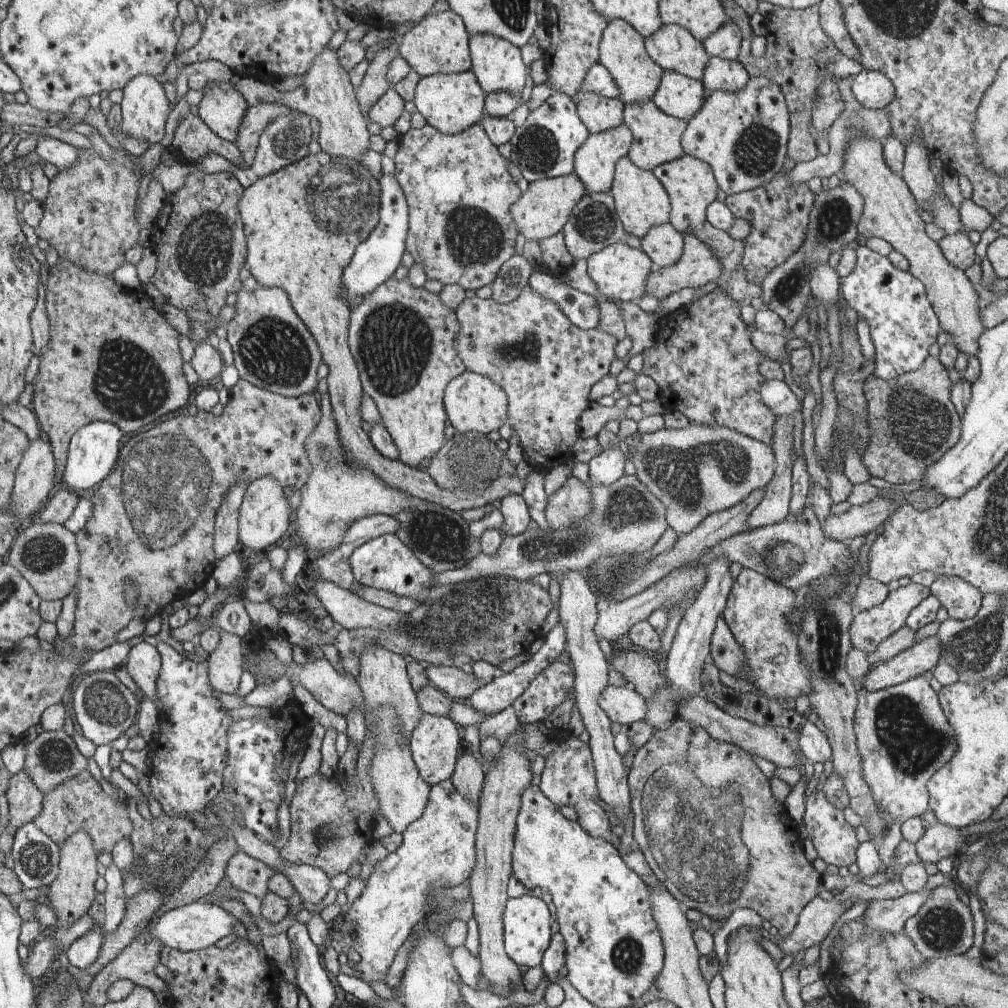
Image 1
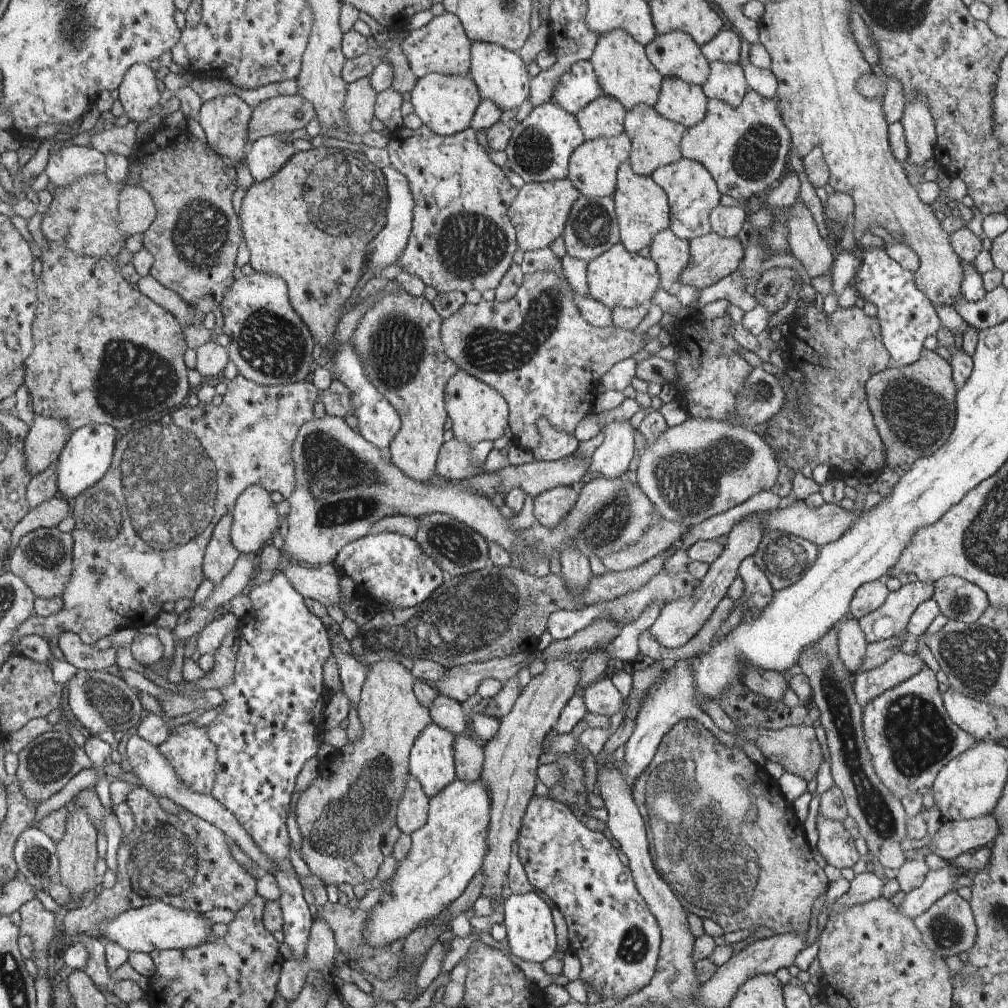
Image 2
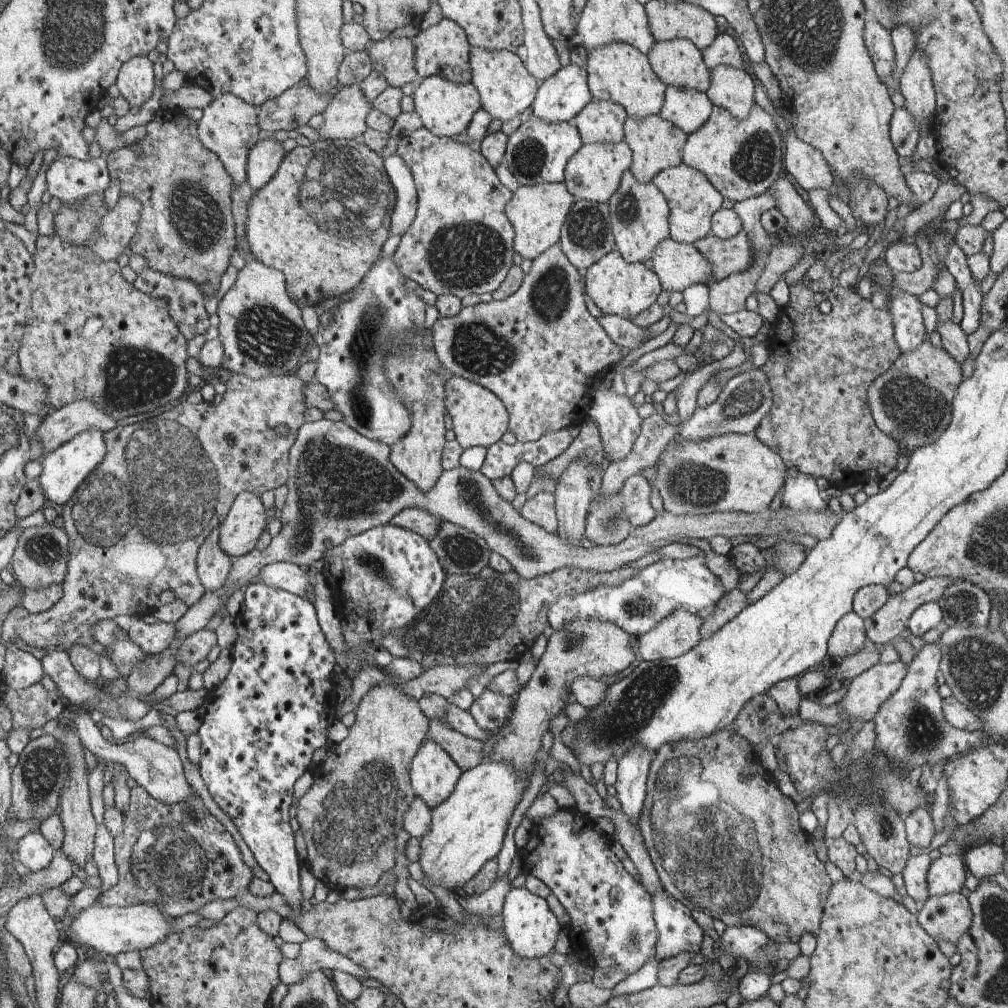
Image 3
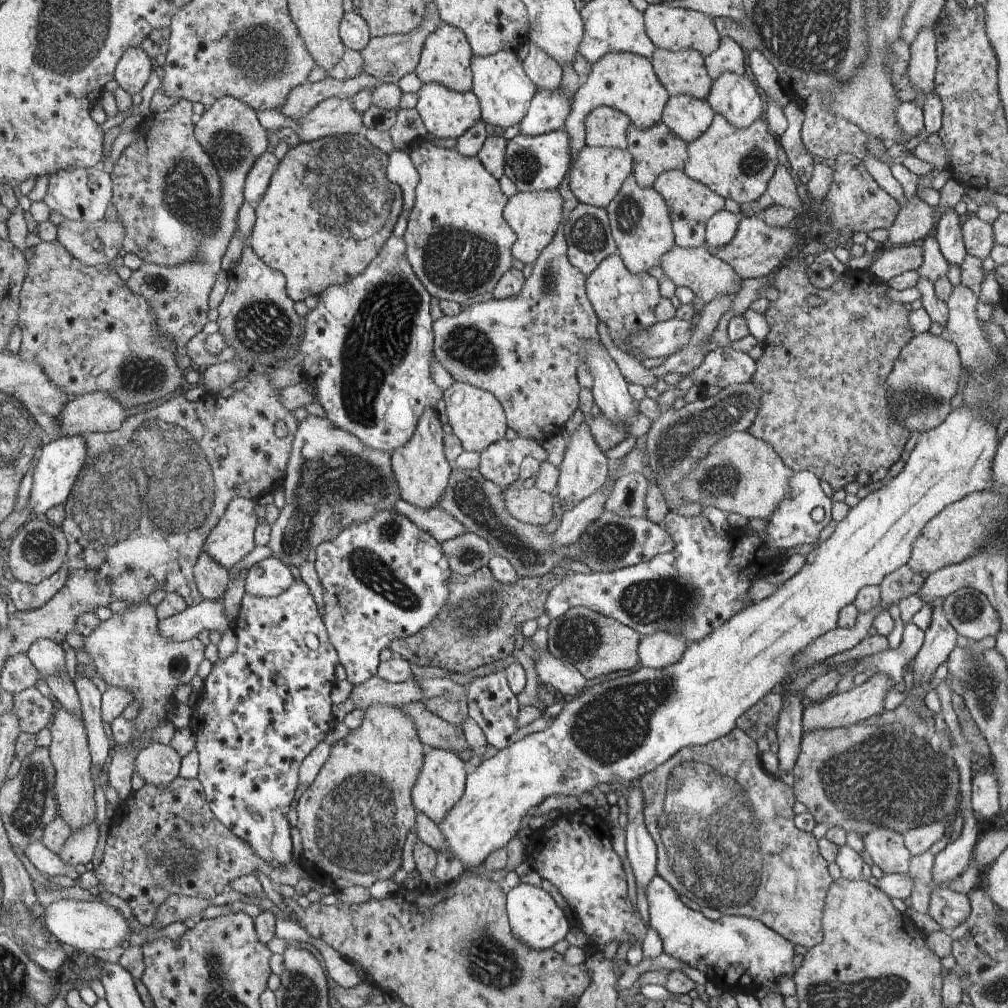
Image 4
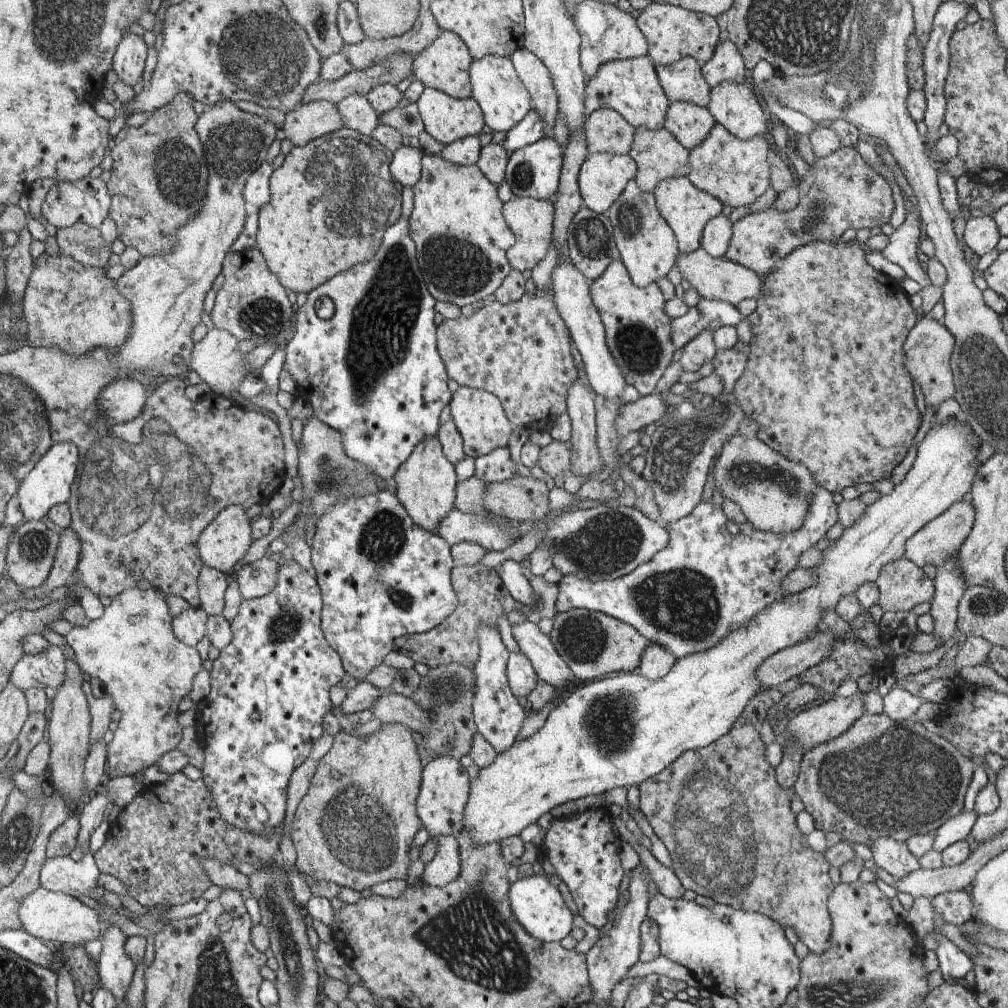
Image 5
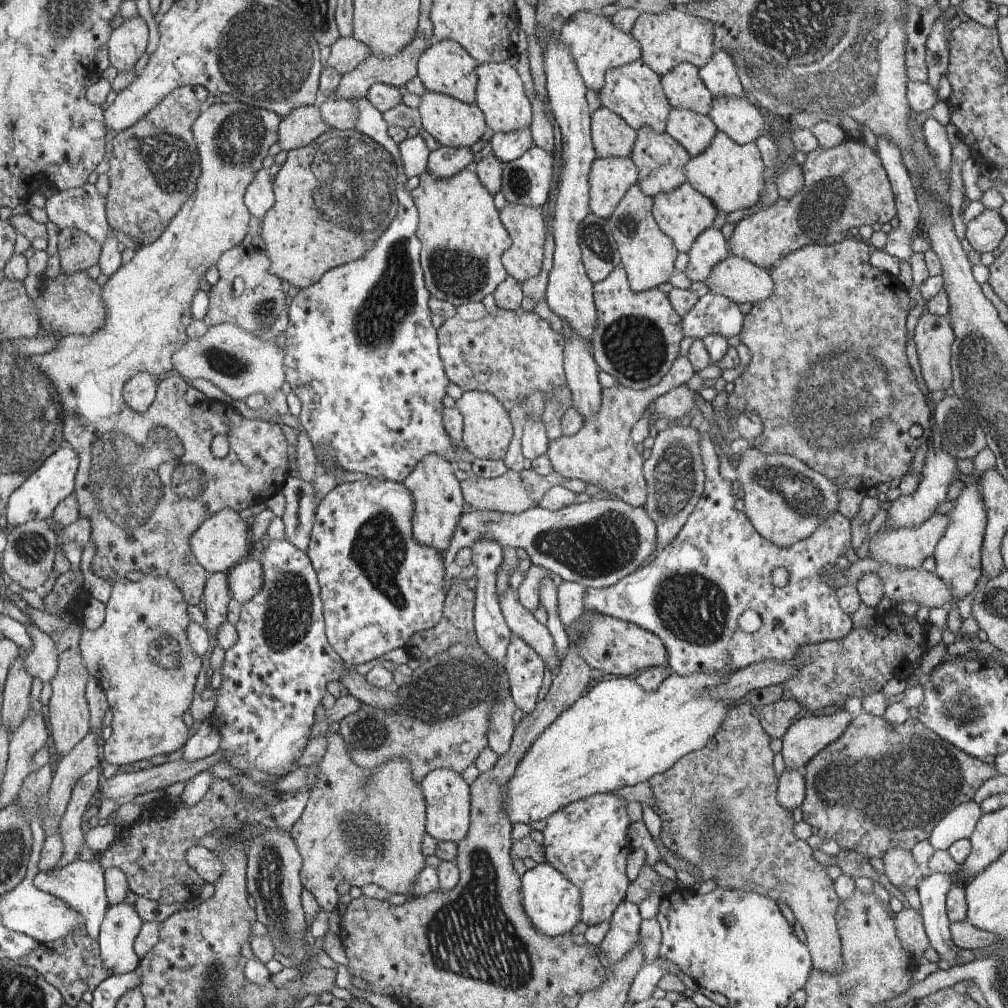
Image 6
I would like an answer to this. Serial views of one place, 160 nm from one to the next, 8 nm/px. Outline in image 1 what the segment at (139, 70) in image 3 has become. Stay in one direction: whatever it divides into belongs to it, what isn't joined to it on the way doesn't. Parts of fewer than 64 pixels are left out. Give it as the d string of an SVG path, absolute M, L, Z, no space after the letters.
M139 75L133 77L122 88L122 98L120 101L120 137L131 136L137 140L143 140L145 144L159 143L163 138L163 126L169 114L169 104L165 100L163 88L159 82L155 82L151 75Z

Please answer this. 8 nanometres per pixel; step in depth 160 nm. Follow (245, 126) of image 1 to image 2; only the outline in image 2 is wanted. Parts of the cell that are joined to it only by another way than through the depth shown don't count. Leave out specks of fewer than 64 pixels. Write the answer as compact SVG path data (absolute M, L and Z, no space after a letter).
M277 95L258 102L251 113L247 141L305 128L315 117L312 104L301 95Z

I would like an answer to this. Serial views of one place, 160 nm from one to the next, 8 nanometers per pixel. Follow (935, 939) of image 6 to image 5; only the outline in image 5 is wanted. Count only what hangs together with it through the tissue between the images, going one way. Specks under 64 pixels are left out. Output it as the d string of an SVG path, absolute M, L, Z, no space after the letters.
M940 932L936 937L938 945L934 953L938 960L937 966L941 972L941 978L945 983L956 984L957 980L961 980L971 970L970 958L963 951L959 951Z

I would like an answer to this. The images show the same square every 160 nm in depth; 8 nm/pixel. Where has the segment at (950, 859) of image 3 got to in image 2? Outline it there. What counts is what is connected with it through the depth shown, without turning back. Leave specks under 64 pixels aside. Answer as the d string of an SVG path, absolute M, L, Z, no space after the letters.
M947 866L931 871L928 870L924 881L913 890L910 890L896 909L907 918L913 920L924 910L941 898L946 892L952 890L952 884L957 878L954 868Z

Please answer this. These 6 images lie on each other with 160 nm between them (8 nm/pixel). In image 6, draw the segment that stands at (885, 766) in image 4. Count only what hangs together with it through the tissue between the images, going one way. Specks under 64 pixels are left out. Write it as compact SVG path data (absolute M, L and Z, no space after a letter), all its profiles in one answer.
M861 710L858 715L854 715L851 722L845 727L845 730L825 748L822 748L815 756L812 756L803 768L803 778L805 785L805 794L800 809L802 812L802 820L810 827L811 832L815 836L819 836L822 840L833 839L841 849L854 850L859 852L861 856L869 859L871 857L881 858L882 854L891 847L905 848L907 851L919 841L929 838L930 832L935 825L954 808L957 808L963 802L969 802L973 798L975 791L985 780L993 776L997 776L995 767L992 764L986 764L977 760L952 744L941 740L934 732L931 732L926 726L923 726L921 718L912 719L910 716L900 725L889 724L882 716L878 717Z

